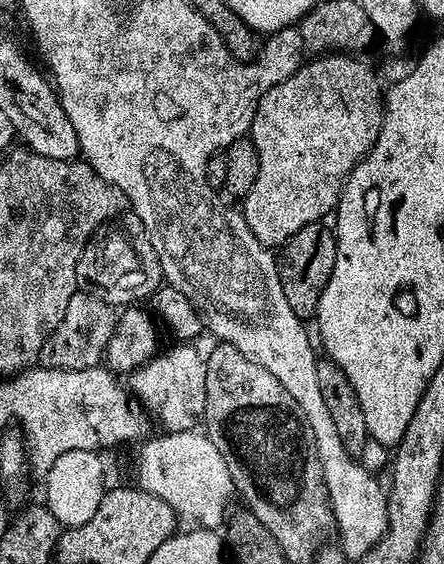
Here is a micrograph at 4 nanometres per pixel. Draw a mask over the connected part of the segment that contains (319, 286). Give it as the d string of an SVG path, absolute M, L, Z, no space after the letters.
M312 222L307 224L307 228L299 228L299 232L295 232L295 236L291 236L280 247L277 271L283 284L283 296L287 296L287 304L291 304L291 312L295 312L295 316L309 320L316 315L319 296L323 296L327 280L331 280L336 255L336 233L321 222Z

